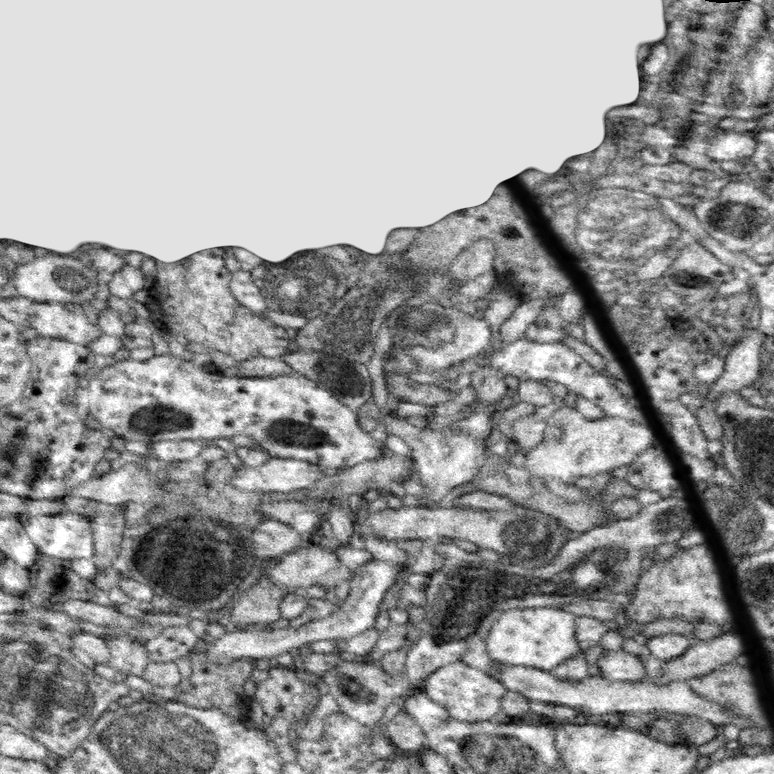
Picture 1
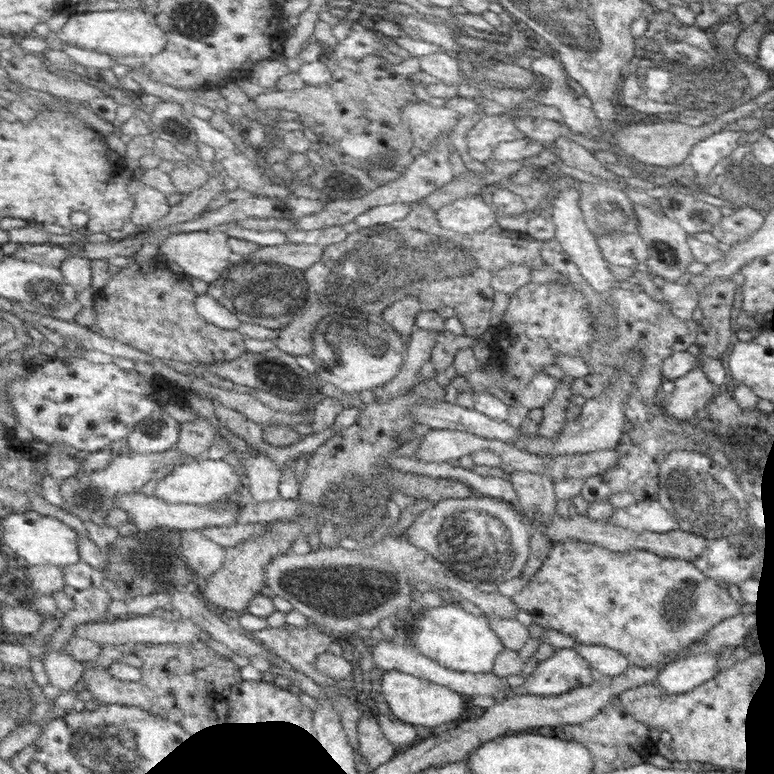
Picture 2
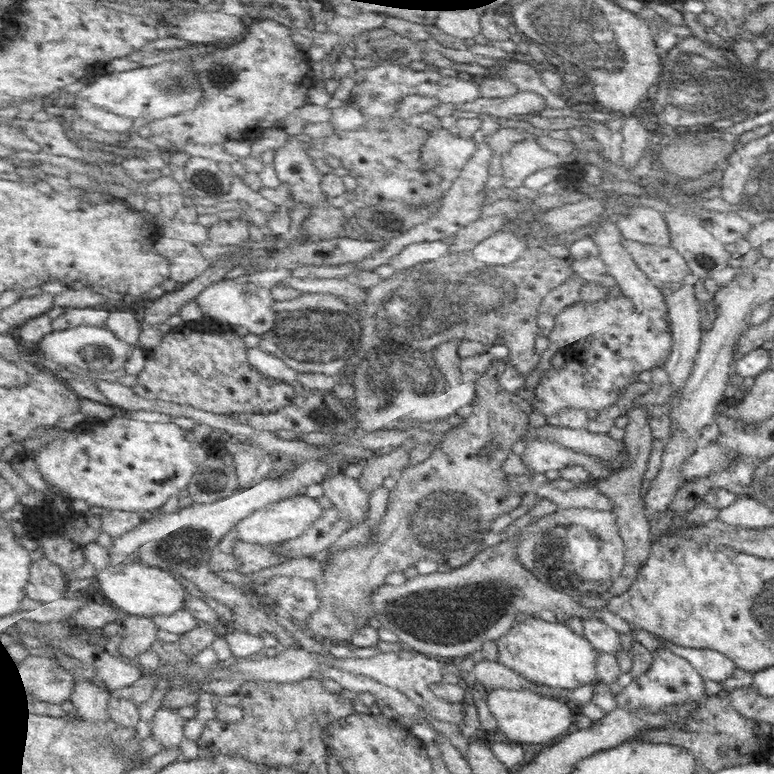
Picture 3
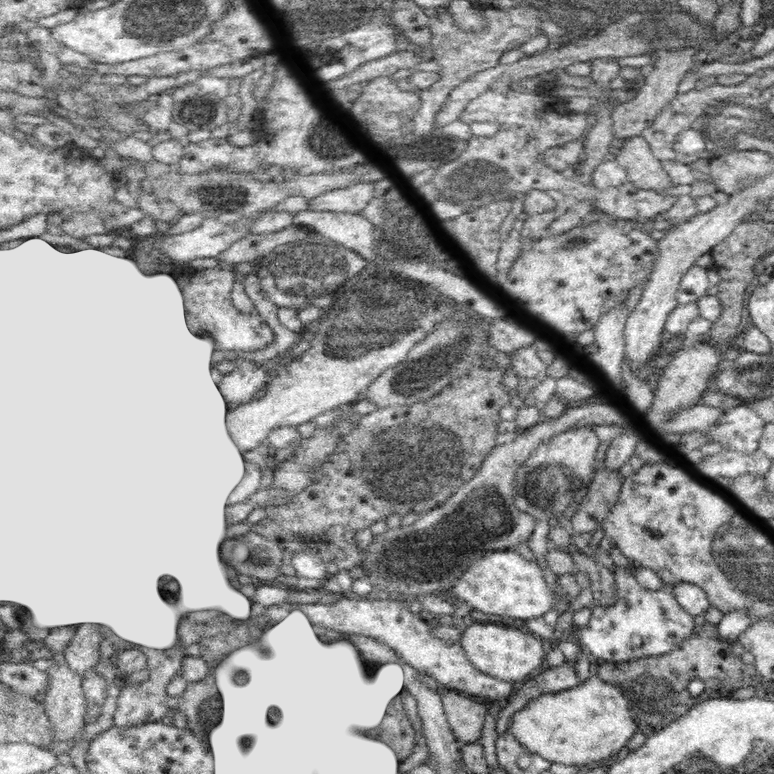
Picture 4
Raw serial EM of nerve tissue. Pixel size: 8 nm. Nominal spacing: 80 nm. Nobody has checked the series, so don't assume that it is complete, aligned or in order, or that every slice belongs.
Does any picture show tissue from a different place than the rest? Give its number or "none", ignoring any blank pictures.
none

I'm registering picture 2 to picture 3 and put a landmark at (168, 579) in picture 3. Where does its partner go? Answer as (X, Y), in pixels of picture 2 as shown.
(74, 533)

